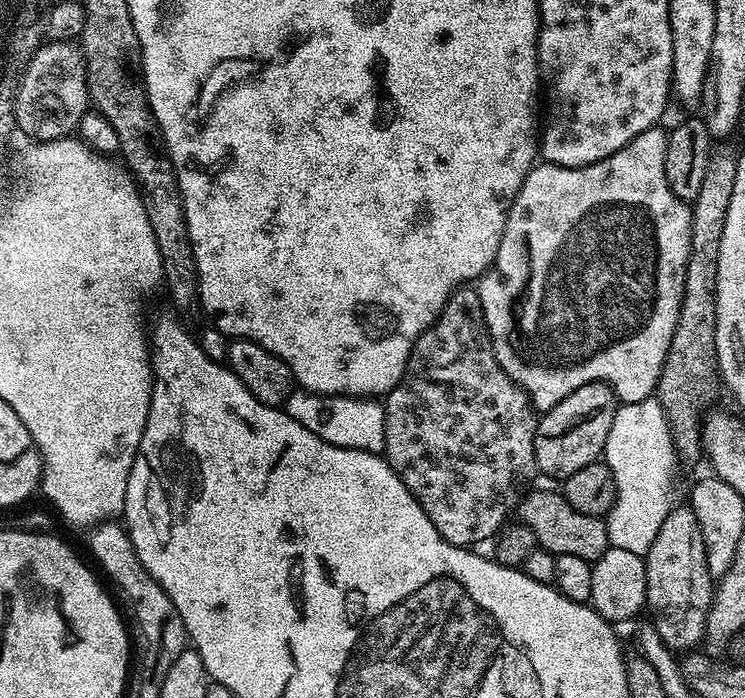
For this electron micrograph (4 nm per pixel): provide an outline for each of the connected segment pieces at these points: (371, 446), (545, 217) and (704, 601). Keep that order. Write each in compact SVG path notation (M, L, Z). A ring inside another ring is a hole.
M293 390L286 410L294 422L302 422L310 434L318 434L326 442L339 448L383 453L386 442L384 406L379 399L361 398L359 395L324 395L321 392Z
M657 126L646 130L642 134L638 134L638 138L634 138L626 146L622 146L622 150L618 150L614 154L610 154L610 158L602 158L602 162L594 162L585 168L563 168L557 164L547 162L537 163L526 174L526 178L522 182L522 186L518 190L518 194L514 198L514 202L508 211L506 218L506 226L502 230L502 242L498 246L498 254L496 261L492 263L491 268L480 277L478 281L478 291L480 293L480 301L482 302L482 314L484 321L488 327L488 336L492 339L492 349L498 358L498 362L502 366L502 370L515 382L519 388L524 391L529 400L532 401L533 408L537 413L543 414L550 411L554 406L558 406L558 402L562 402L562 398L566 398L566 394L574 394L574 390L578 390L578 386L586 386L587 384L606 384L611 388L612 393L616 395L620 404L633 404L634 402L642 402L649 399L655 393L657 384L660 383L660 375L662 374L662 366L668 357L670 350L670 342L674 338L674 326L678 326L678 310L682 306L682 294L684 293L684 279L686 278L686 262L690 258L690 222L692 221L692 209L685 201L680 200L672 193L670 186L666 182L666 146L668 145L668 132L663 127Z
M678 506L662 524L658 536L644 557L647 570L646 608L654 616L652 623L658 630L662 642L674 654L684 654L693 651L701 638L707 633L708 612L714 595L714 578L709 574L706 562L705 542L702 540L701 527L698 526L697 516L691 507Z

